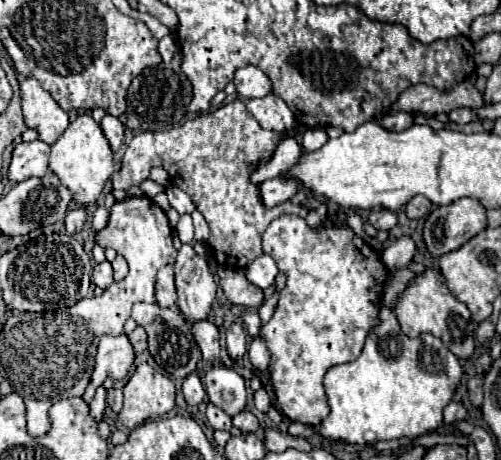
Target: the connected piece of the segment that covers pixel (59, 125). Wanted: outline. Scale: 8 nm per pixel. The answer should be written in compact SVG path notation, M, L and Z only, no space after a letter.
M35 77L21 79L23 117L25 125L39 131L39 139L53 145L55 139L67 129L69 115L63 111L49 91L41 87Z

